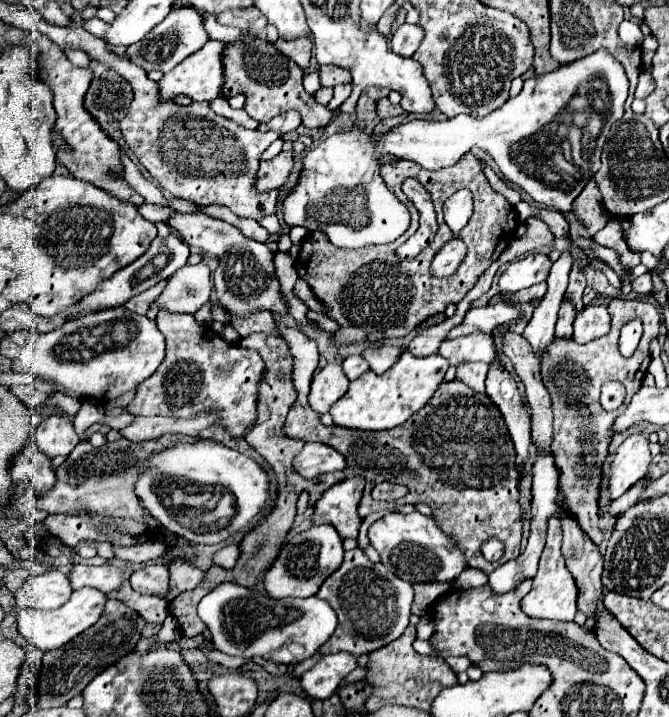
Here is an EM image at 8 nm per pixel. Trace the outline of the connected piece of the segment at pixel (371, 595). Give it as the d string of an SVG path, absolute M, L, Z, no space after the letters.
M354 548L344 554L342 566L326 578L322 590L318 592L318 598L326 600L338 616L334 634L318 652L348 652L352 656L362 656L394 642L404 634L410 620L414 588L410 582L404 582L394 572L386 570L382 562L374 564L360 548Z

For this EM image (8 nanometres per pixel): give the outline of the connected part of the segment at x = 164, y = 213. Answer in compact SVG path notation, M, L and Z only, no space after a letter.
M142 204L142 206L138 206L138 212L150 222L166 222L166 218L170 218L174 210L164 208L164 206L156 206L156 204Z

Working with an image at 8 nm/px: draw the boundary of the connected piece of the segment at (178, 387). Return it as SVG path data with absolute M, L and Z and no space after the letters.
M160 310L156 318L156 326L166 338L166 358L156 368L156 372L136 388L136 398L130 402L128 412L134 416L194 418L194 414L202 414L202 410L218 410L222 418L220 426L232 438L244 438L250 426L254 426L254 418L256 418L258 382L262 380L262 372L264 372L264 362L260 354L254 350L242 348L238 344L226 342L210 326L198 324L192 314L170 314L166 310Z

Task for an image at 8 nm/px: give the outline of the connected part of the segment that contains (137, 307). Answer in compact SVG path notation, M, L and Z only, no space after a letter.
M162 280L162 282L158 282L156 286L152 286L150 290L146 290L146 292L142 292L142 294L138 294L138 296L134 296L134 298L130 298L126 304L124 304L124 308L126 310L130 310L130 312L136 312L136 314L146 314L146 310L150 308L150 304L158 298L158 294L162 292L162 288L166 286L166 282Z

